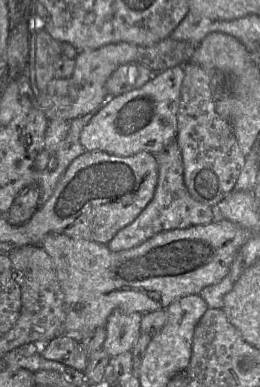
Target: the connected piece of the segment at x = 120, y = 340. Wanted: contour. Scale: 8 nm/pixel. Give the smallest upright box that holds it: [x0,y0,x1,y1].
[103,311,142,357]

